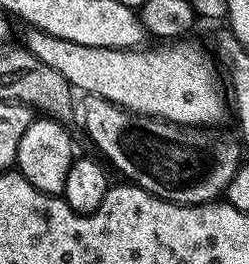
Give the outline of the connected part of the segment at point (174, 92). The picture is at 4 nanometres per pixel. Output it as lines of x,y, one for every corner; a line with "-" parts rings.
29,27
29,28
26,28
26,29
25,29
25,30
24,30
24,31
25,31
25,32
26,32
26,33
25,33
25,41
23,41
23,47
24,47
24,49
25,49
25,50
26,50
26,51
27,51
27,52
29,52
29,53
30,53
30,54
31,54
31,55
35,55
35,59
39,59
39,63
47,63
47,67
51,67
51,71
59,71
59,75
63,75
63,79
67,79
67,83
68,83
68,84
69,84
69,85
71,85
71,86
73,86
73,88
74,88
74,90
77,90
77,91
80,91
80,92
81,92
81,89
82,89
82,91
83,91
83,92
82,92
82,94
85,94
85,95
88,95
88,96
91,96
91,97
102,97
102,98
103,98
103,99
107,99
107,100
108,100
108,101
110,101
110,102
111,102
111,103
115,103
115,104
116,104
116,105
122,105
122,106
123,106
123,108
124,108
124,109
128,109
128,110
129,110
129,112
130,112
130,113
140,113
140,114
141,114
141,116
142,116
142,117
159,117
159,118
161,118
161,120
163,120
163,121
172,121
172,122
173,122
173,124
175,124
175,125
188,125
188,126
190,126
190,127
217,127
217,126
220,126
220,124
219,124
219,123
220,123
220,121
221,121
221,120
223,120
223,119
224,119
224,117
225,117
225,101
226,101
226,105
227,105
227,93
226,93
226,90
225,90
225,89
224,89
224,88
223,88
223,90
221,90
221,81
222,81
222,85
223,85
223,77
222,77
222,74
221,74
221,73
220,73
220,75
221,75
221,77
220,77
220,75
219,75
219,74
217,74
217,69
218,69
218,70
219,70
219,65
218,65
218,62
217,62
217,61
216,61
216,60
214,60
214,58
213,58
213,57
212,57
212,56
211,56
211,53
210,53
210,57
211,57
211,58
209,58
209,53
208,53
208,51
207,51
207,50
205,50
205,49
204,49
204,47
203,47
203,46
201,46
201,45
200,45
200,43
199,43
199,42
197,42
197,41
193,41
193,40
194,40
194,39
182,39
182,40
179,40
179,41
171,41
171,42
168,42
168,43
157,43
157,44
154,44
154,46
155,46
155,47
154,47
154,49
149,49
149,48
150,48
150,47
138,47
138,48
136,48
136,49
104,49
104,48
103,48
103,47
83,47
83,46
82,46
82,45
80,45
80,44
79,44
79,43
67,43
67,39
55,39
55,38
54,38
54,37
52,37
52,36
51,36
51,35
47,35
47,33
46,33
46,32
45,32
45,31
39,31
39,30
38,30
38,29
35,29
35,28
32,28
32,27

